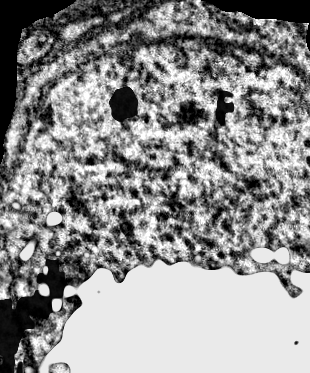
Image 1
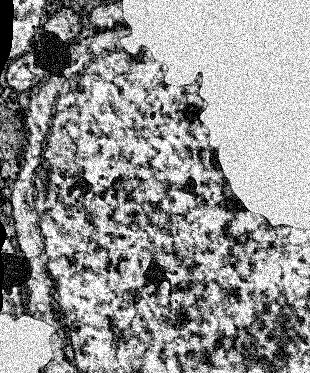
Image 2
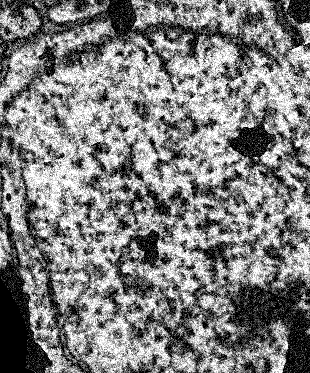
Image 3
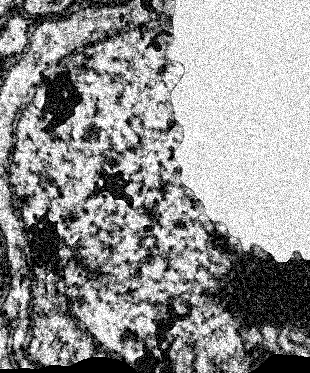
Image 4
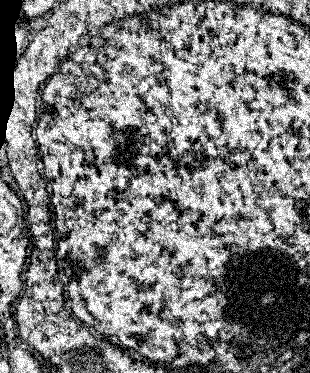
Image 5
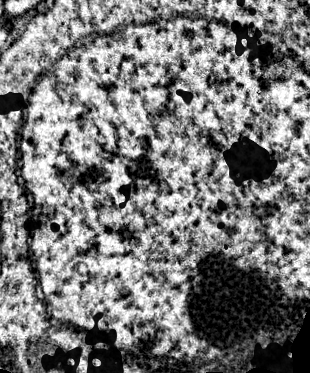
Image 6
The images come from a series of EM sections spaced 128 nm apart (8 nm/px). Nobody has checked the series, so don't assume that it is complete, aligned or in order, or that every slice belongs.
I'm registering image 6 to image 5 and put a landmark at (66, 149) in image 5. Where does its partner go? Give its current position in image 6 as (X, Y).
(41, 157)

